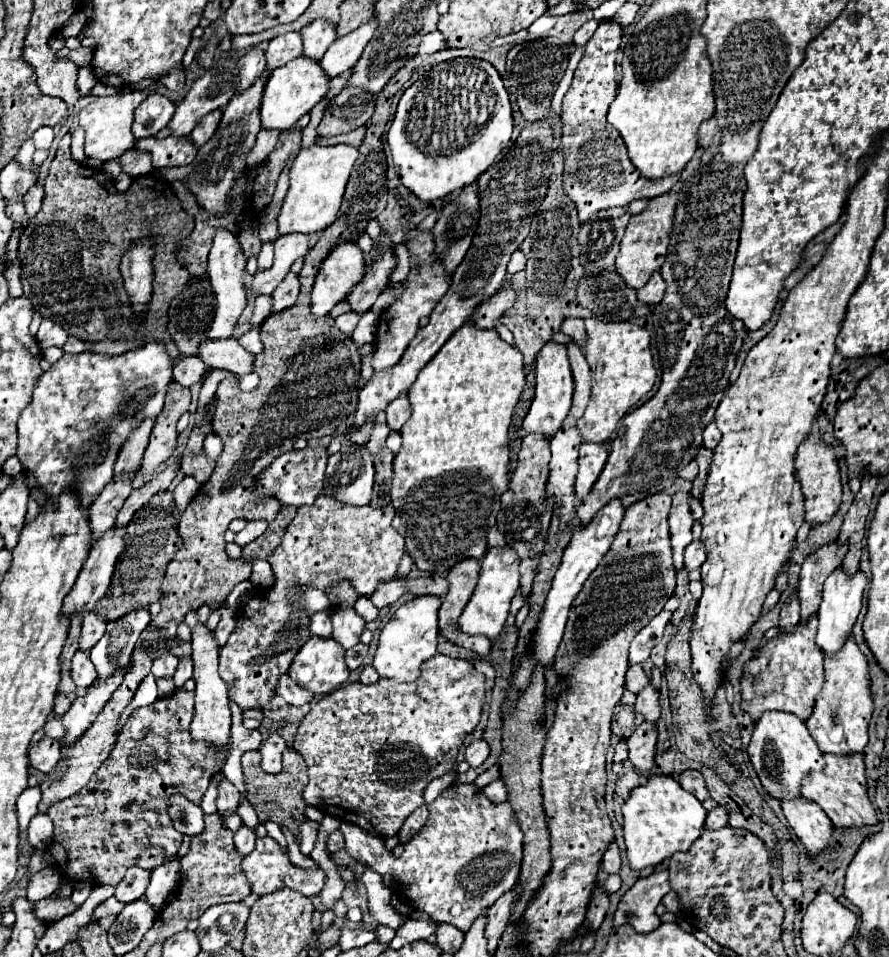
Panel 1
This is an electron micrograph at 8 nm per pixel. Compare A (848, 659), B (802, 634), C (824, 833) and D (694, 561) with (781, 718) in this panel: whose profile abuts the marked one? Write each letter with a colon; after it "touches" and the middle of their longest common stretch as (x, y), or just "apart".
A: touches (813, 739)
B: touches (782, 711)
C: touches (790, 798)
D: apart

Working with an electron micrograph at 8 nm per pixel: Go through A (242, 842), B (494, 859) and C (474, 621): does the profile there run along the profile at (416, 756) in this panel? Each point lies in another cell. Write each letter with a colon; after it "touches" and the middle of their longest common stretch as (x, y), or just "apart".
A: apart
B: touches (363, 829)
C: apart

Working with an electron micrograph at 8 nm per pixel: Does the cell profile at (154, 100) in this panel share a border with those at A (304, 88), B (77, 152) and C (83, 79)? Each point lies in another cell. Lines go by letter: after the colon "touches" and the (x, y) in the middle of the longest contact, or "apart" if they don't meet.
A: apart
B: apart
C: apart

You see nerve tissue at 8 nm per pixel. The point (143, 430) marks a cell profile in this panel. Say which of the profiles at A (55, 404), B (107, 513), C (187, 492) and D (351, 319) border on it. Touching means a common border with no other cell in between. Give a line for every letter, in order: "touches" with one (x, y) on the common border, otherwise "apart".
A: touches (126, 440)
B: touches (123, 477)
C: apart
D: apart

